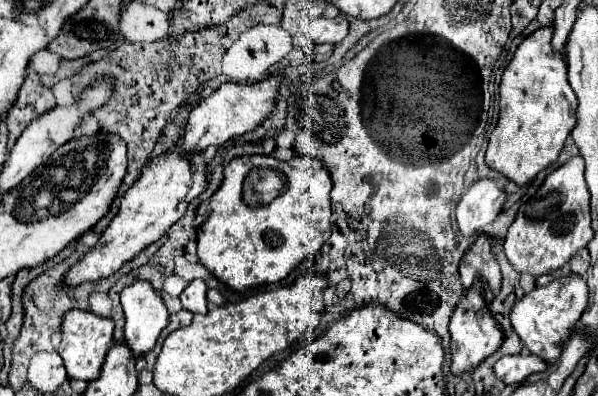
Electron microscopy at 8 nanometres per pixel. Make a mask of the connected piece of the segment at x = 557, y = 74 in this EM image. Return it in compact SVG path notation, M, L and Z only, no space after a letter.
M539 27L521 41L499 85L499 121L489 137L485 161L517 185L529 183L539 171L557 161L577 125L577 97L567 81L565 57L551 45L553 27Z

